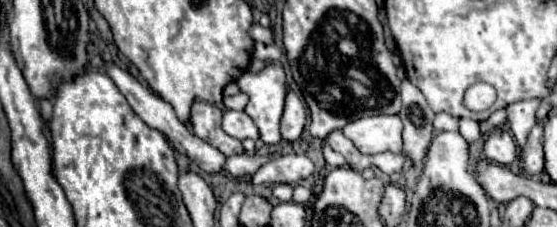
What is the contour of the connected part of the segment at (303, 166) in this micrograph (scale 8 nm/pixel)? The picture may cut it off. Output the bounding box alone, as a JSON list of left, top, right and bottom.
[254,153,314,185]

